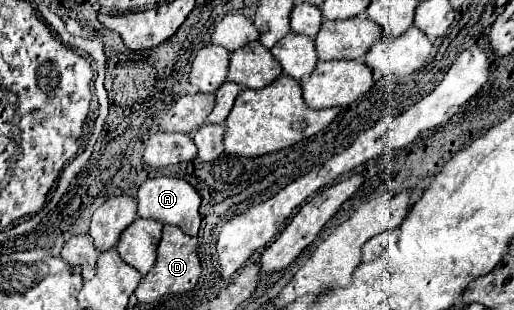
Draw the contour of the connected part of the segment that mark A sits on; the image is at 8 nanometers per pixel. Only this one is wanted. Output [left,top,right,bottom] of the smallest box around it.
[137,176,201,236]

